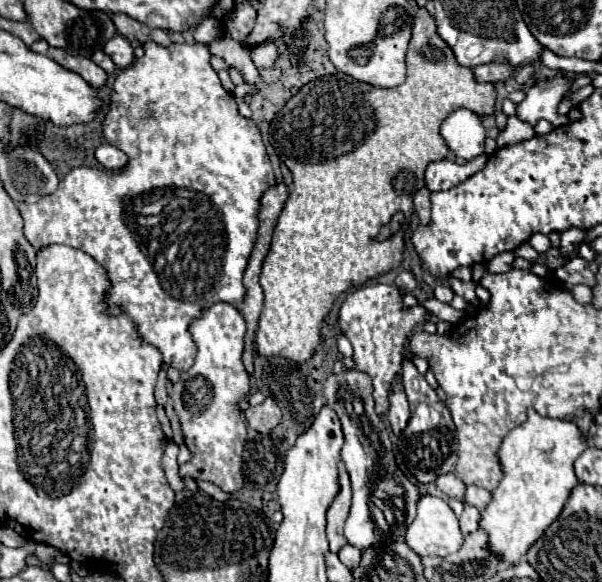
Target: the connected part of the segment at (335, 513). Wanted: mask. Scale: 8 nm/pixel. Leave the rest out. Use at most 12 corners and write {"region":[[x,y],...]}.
{"region":[[341,469],[339,495],[327,511],[329,549],[347,545],[343,525],[351,507],[349,475]]}

